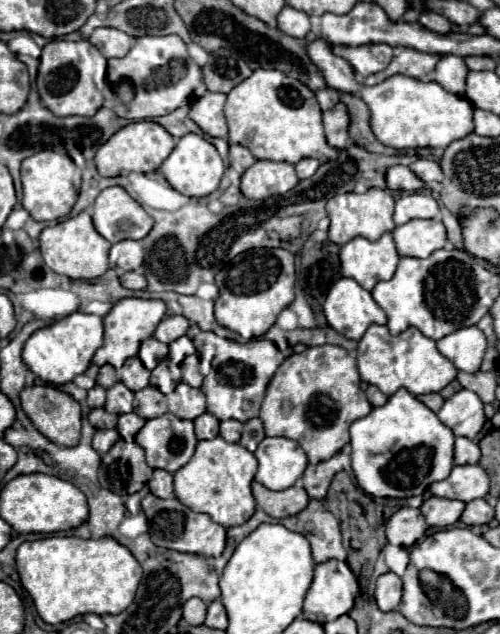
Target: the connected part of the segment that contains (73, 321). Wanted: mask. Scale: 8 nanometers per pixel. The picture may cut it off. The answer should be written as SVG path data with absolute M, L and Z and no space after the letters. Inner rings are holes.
M76 311L66 319L60 319L58 323L36 331L24 345L24 363L42 381L52 385L64 385L88 369L96 349L102 345L102 333L102 317Z

